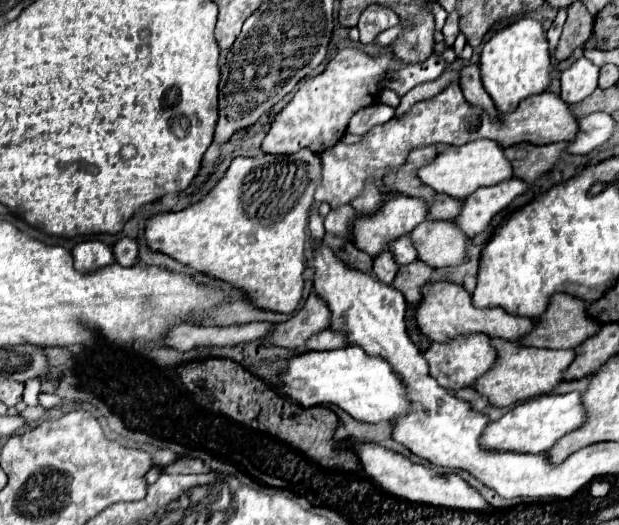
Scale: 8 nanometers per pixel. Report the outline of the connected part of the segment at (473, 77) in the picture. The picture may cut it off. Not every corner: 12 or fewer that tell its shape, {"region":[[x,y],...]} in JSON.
{"region":[[476,64],[462,68],[460,88],[472,106],[500,122]]}

